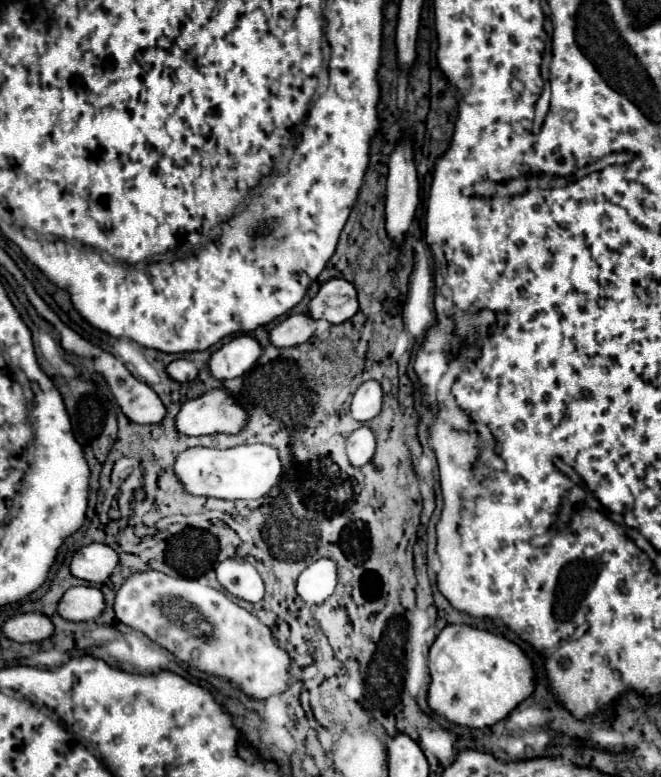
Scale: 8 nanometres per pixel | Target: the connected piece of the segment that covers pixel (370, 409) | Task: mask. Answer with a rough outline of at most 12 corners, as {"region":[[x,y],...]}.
{"region":[[375,380],[357,388],[351,418],[369,422],[381,412],[383,390]]}

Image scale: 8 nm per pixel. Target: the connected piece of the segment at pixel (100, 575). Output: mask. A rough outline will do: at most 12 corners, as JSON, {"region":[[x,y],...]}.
{"region":[[87,544],[69,562],[75,578],[105,582],[117,568],[107,544]]}

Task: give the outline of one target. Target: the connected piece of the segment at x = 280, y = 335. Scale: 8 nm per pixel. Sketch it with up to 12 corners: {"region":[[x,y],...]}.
{"region":[[293,314],[271,330],[277,348],[299,346],[313,336],[317,322]]}

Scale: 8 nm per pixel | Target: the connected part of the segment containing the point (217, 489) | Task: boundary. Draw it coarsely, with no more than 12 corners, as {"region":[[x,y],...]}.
{"region":[[267,444],[187,448],[173,464],[193,496],[265,496],[281,476]]}

